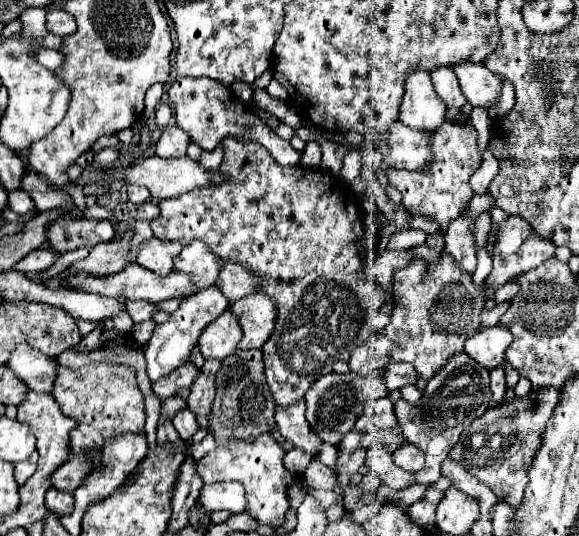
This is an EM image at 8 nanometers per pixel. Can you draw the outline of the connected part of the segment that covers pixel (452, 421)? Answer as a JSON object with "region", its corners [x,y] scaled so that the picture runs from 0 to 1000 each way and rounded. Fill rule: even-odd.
{"region":[[[807,659],[786,662],[734,722],[734,737],[724,759],[706,756],[699,744],[682,752],[682,774],[706,826],[720,830],[734,845],[734,871],[717,882],[724,905],[744,905],[762,890],[762,860],[775,849],[800,800],[827,782],[848,759],[845,692],[820,677]]]}

